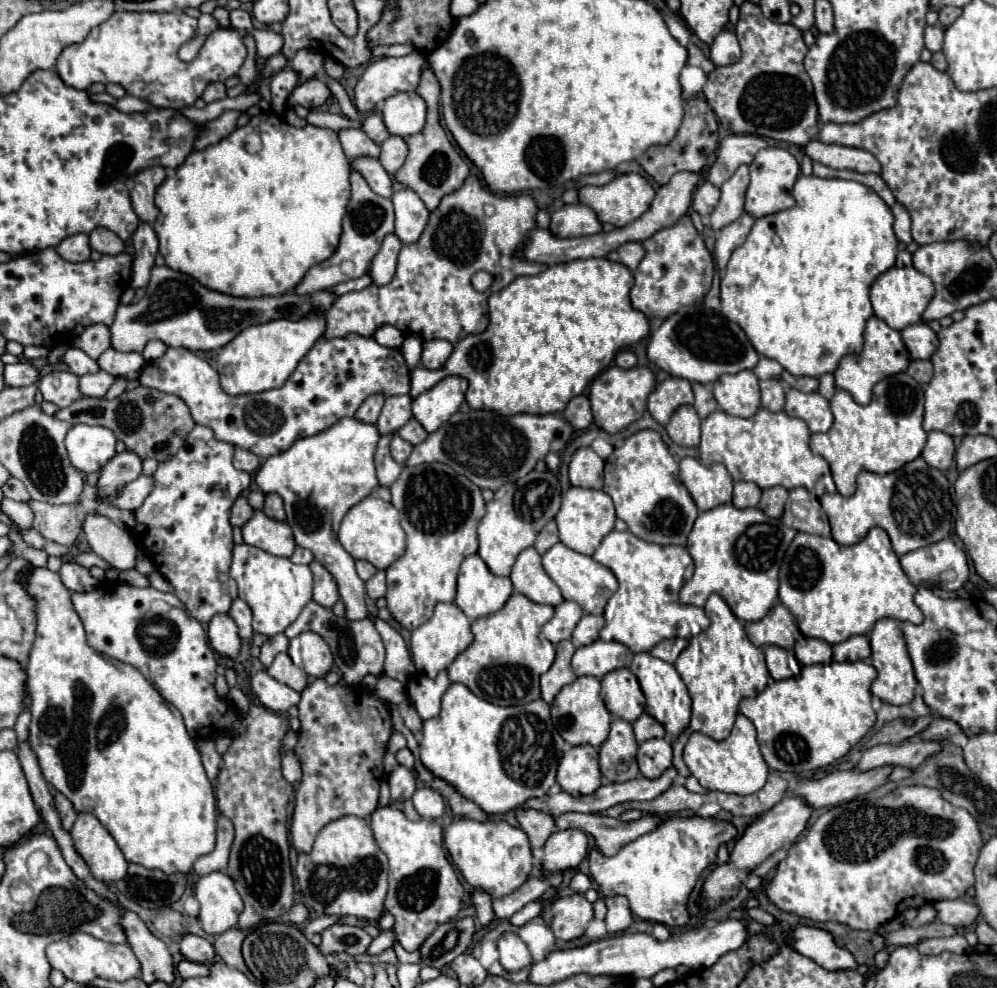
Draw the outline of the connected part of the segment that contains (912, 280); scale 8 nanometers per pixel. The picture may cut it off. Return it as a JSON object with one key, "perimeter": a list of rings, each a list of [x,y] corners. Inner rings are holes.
{"perimeter":[[[891,267],[889,271],[881,273],[871,285],[871,303],[879,319],[883,319],[893,329],[903,331],[905,327],[921,321],[921,315],[929,305],[933,293],[935,293],[935,287],[931,279],[921,271],[917,271],[915,267]]]}

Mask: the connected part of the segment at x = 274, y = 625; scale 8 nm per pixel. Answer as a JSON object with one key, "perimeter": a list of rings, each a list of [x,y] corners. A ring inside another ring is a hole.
{"perimeter":[[[235,545],[229,577],[237,581],[239,599],[243,599],[253,611],[253,631],[273,637],[283,633],[291,625],[303,607],[311,601],[311,569],[307,565],[295,565],[285,557],[275,557],[263,549],[251,545]]]}

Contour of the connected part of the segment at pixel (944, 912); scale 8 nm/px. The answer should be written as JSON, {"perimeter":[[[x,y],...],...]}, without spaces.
{"perimeter":[[[955,899],[955,901],[933,901],[931,905],[935,905],[935,911],[939,913],[939,917],[935,917],[935,921],[945,923],[945,925],[953,925],[953,927],[967,927],[979,915],[977,905],[967,903],[963,899]]]}

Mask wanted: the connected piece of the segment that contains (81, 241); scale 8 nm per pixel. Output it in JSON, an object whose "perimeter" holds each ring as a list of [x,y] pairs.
{"perimeter":[[[79,233],[79,235],[71,235],[71,237],[65,237],[65,239],[57,245],[57,253],[59,253],[65,261],[71,261],[71,263],[87,261],[89,255],[91,255],[89,237],[83,235],[83,233]]]}

